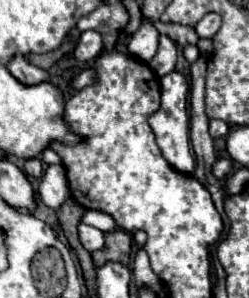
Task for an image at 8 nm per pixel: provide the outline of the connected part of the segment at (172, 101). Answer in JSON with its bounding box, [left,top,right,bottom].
[148,71,194,173]

